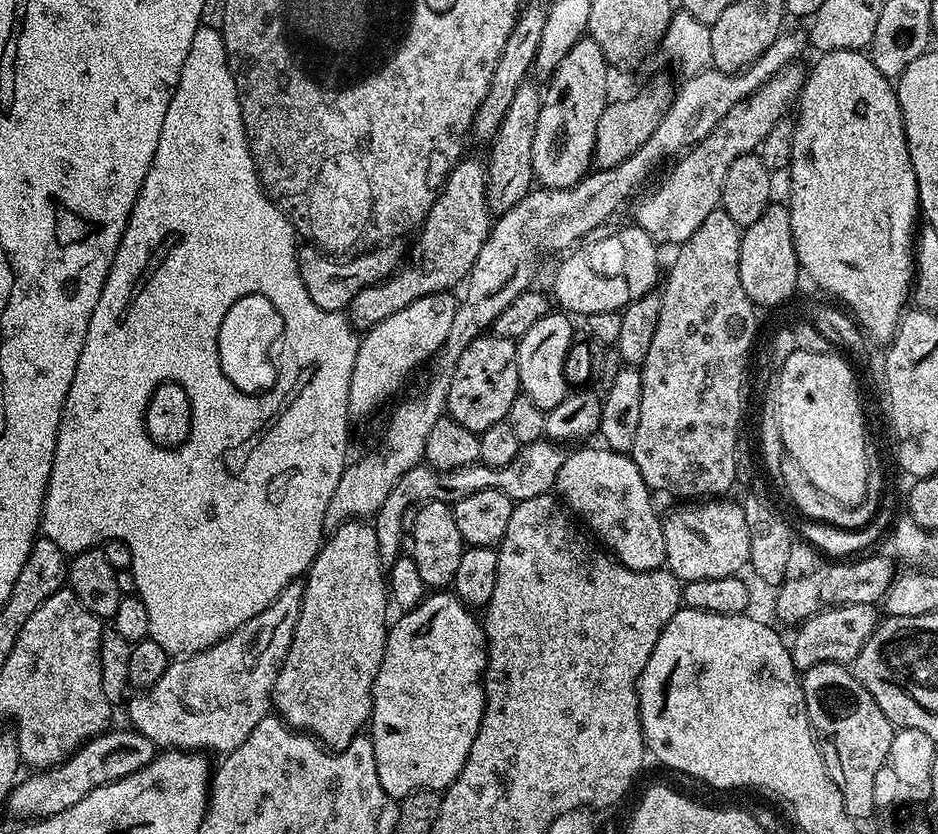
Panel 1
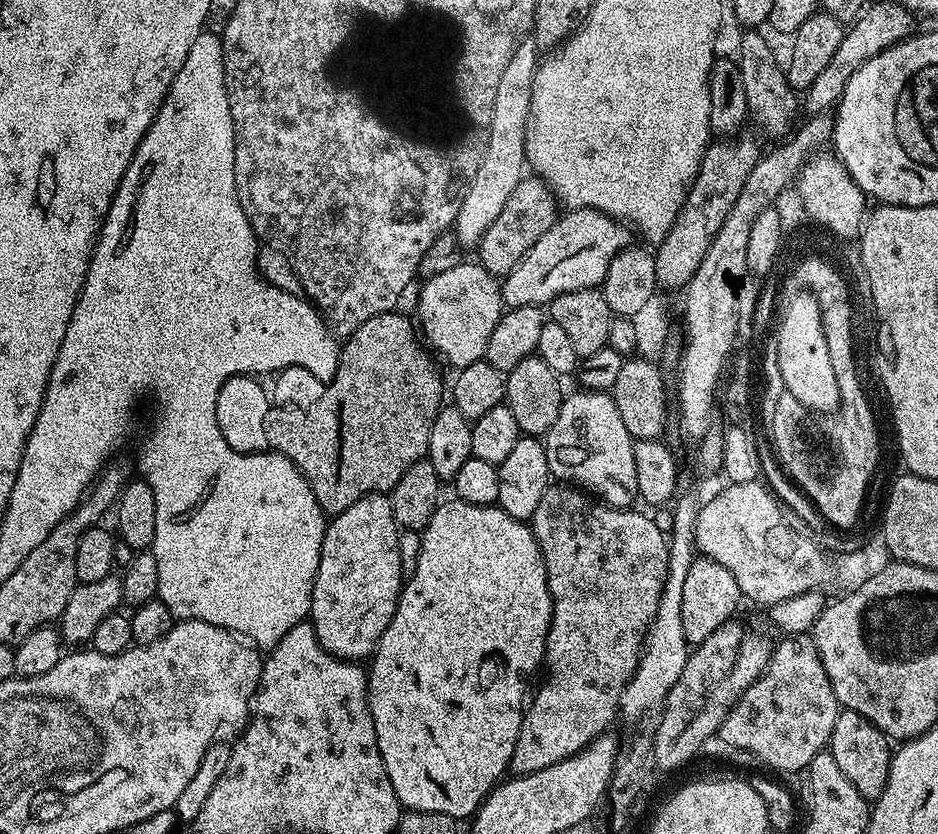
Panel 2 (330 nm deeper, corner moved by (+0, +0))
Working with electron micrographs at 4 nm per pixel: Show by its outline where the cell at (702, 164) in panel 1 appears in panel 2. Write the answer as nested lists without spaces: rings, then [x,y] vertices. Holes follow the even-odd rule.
[[[573,208],[565,211],[556,224],[550,226],[550,230],[546,230],[546,234],[542,234],[542,238],[538,238],[534,246],[530,246],[530,250],[520,259],[518,266],[514,266],[514,270],[503,277],[500,296],[508,308],[517,308],[523,304],[547,306],[554,298],[558,298],[558,294],[600,288],[606,278],[606,270],[610,270],[610,262],[614,262],[614,254],[633,243],[631,235],[633,236],[633,233],[629,225],[593,208]]]

